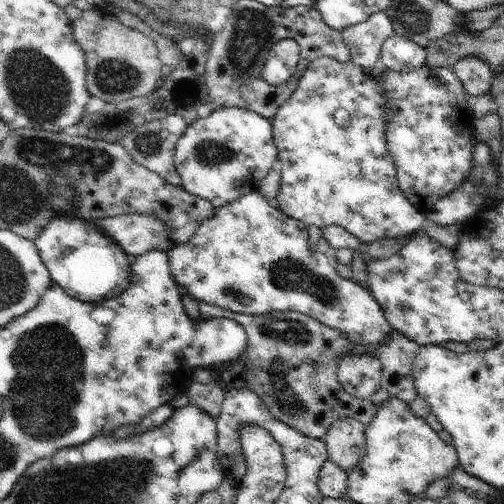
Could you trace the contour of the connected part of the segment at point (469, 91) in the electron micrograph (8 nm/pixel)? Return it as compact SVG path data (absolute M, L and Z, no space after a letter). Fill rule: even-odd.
M462 56L451 68L458 76L468 97L486 94L492 86L493 72L480 56Z

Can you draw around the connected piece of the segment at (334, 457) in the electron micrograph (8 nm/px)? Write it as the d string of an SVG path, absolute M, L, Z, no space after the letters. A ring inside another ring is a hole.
M355 418L336 420L323 438L327 457L349 473L366 454L365 430L366 425Z

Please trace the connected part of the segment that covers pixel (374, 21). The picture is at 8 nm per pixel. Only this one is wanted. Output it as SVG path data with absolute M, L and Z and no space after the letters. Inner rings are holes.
M385 11L373 14L368 20L340 32L350 48L349 60L362 68L373 68L378 62L382 44L394 36L394 28Z

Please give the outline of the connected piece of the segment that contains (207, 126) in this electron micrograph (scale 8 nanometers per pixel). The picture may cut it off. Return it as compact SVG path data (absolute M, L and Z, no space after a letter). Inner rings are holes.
M222 107L211 110L206 117L198 117L187 125L184 134L178 139L174 149L173 163L182 179L186 192L208 200L215 209L240 198L240 196L259 190L259 184L278 156L274 144L273 124L252 111L236 107Z

